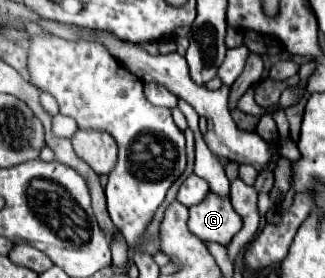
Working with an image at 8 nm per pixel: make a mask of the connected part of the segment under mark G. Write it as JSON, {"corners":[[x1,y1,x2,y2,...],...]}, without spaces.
{"corners":[[209,191,199,205,189,207,187,227,201,241,229,245,241,229,241,217,231,207,229,197]]}

